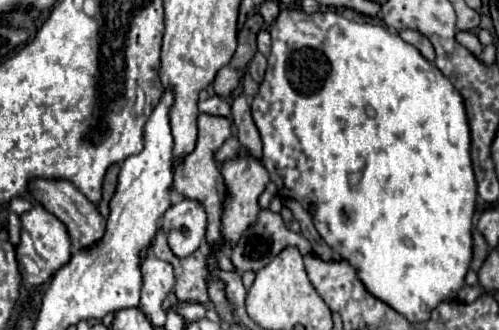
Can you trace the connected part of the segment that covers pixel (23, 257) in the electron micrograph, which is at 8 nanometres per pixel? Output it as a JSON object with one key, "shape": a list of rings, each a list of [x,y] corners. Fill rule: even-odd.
{"shape":[[[34,206],[26,214],[22,214],[20,220],[22,220],[22,238],[20,238],[20,246],[16,248],[16,258],[22,272],[22,282],[26,286],[38,286],[50,280],[58,268],[70,262],[72,242],[68,236],[68,228],[44,206]],[[28,262],[32,262],[34,266],[32,270],[28,270]]]}

